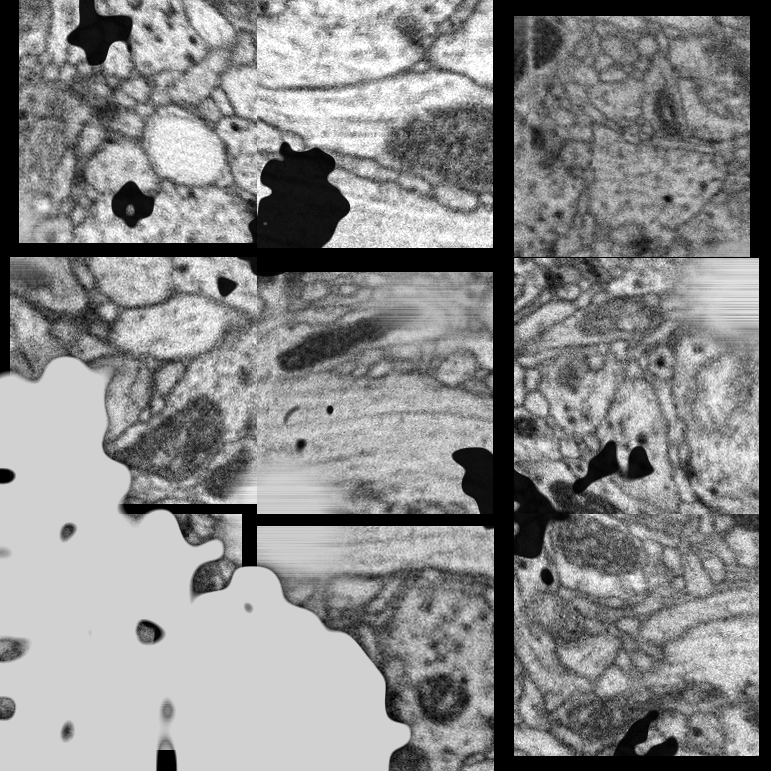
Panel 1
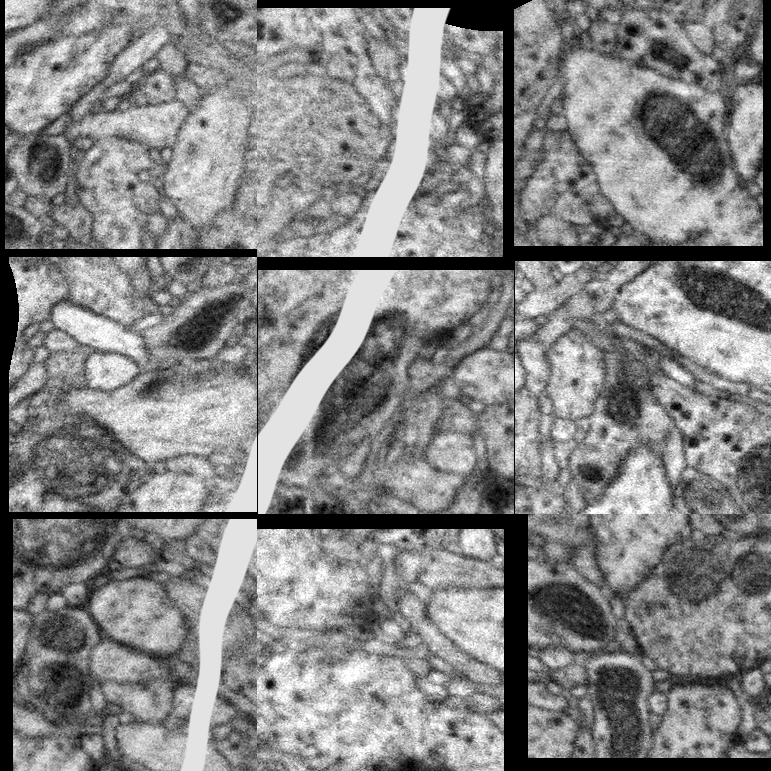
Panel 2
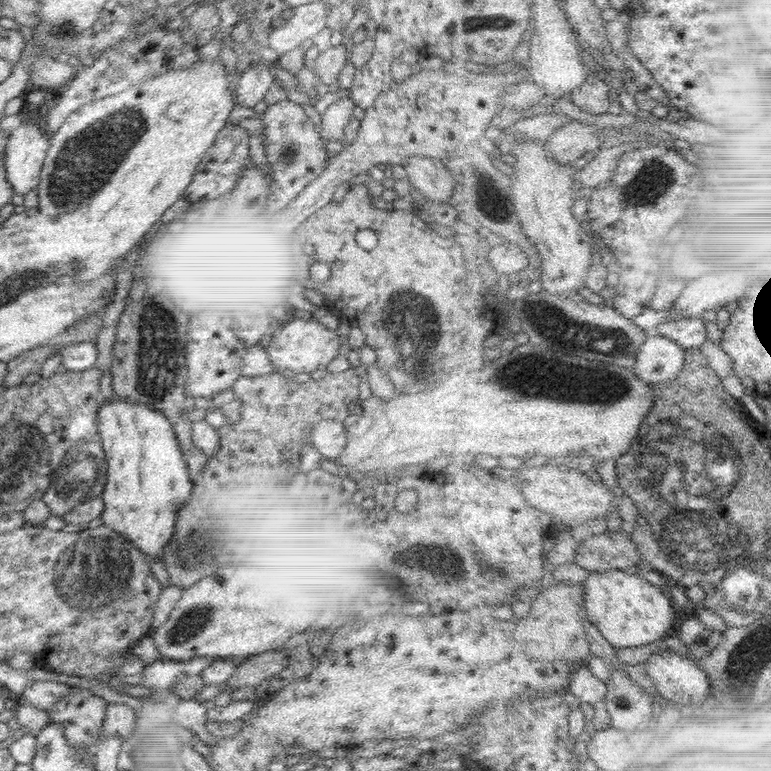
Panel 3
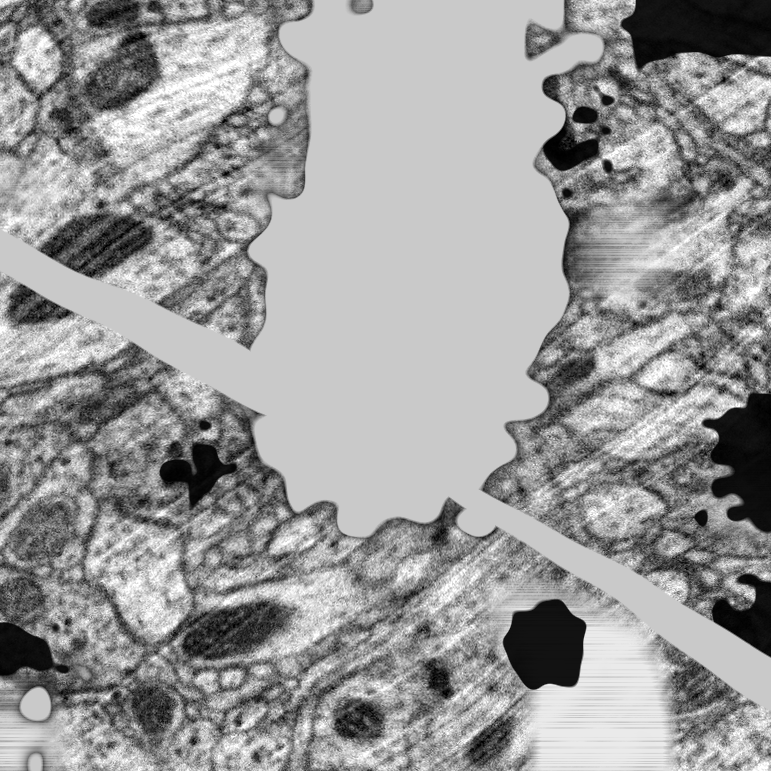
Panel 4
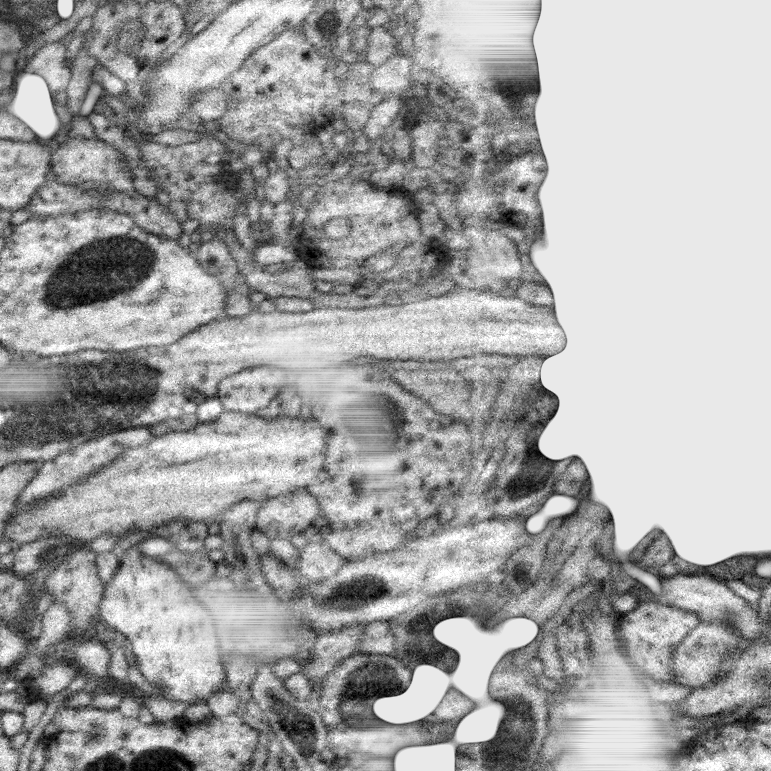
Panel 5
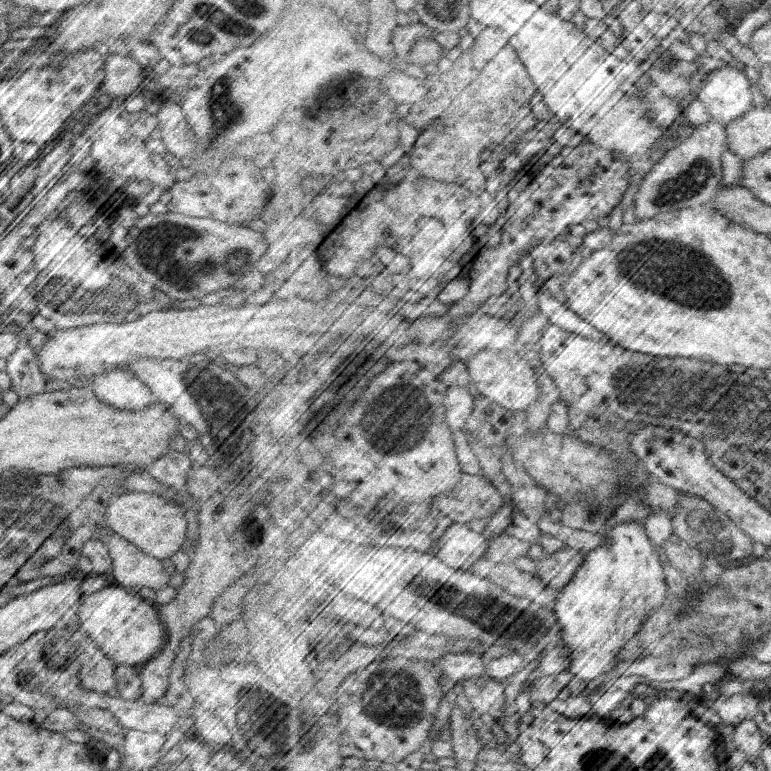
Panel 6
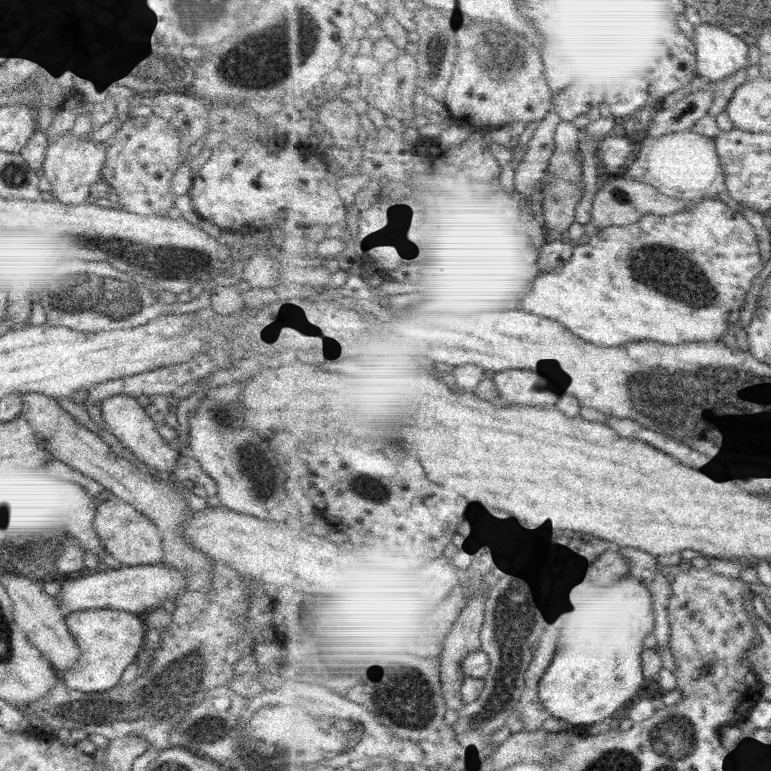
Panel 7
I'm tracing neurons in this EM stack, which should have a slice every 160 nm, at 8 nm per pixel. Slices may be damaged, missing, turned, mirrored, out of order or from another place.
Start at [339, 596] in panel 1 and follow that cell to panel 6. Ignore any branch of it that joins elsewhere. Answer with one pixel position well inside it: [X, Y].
[558, 569]

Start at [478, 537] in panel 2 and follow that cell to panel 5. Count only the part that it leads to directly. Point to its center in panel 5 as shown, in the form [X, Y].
[316, 560]

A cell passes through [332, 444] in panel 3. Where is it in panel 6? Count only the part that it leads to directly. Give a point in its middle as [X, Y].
[460, 405]

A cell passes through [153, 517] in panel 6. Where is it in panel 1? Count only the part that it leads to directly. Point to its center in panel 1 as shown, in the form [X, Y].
[131, 268]

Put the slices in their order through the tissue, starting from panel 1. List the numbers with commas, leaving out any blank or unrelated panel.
1, 7, 5, 6, 4, 2, 3

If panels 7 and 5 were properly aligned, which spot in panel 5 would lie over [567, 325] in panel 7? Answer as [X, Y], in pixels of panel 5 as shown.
[203, 325]

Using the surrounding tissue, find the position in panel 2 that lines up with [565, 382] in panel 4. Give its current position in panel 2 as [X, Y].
[199, 381]

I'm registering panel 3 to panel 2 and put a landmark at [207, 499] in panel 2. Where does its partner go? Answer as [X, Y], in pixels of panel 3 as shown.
[538, 500]

